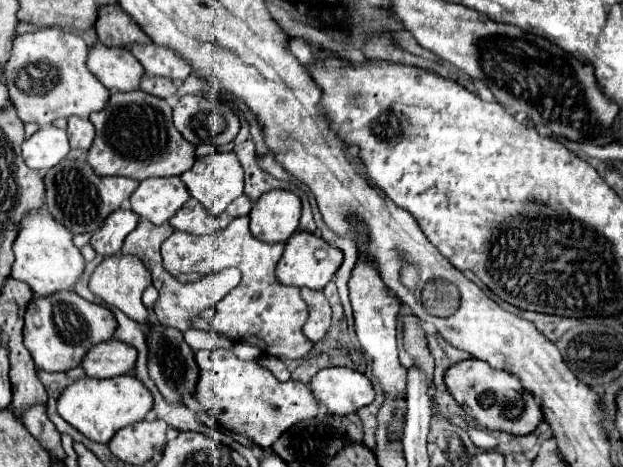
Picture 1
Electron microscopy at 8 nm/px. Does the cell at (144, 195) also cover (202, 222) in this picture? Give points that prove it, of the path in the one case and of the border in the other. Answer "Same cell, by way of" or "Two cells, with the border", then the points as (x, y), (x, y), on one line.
Two cells, with the border (170, 220), (178, 212), (178, 209), (191, 198)

